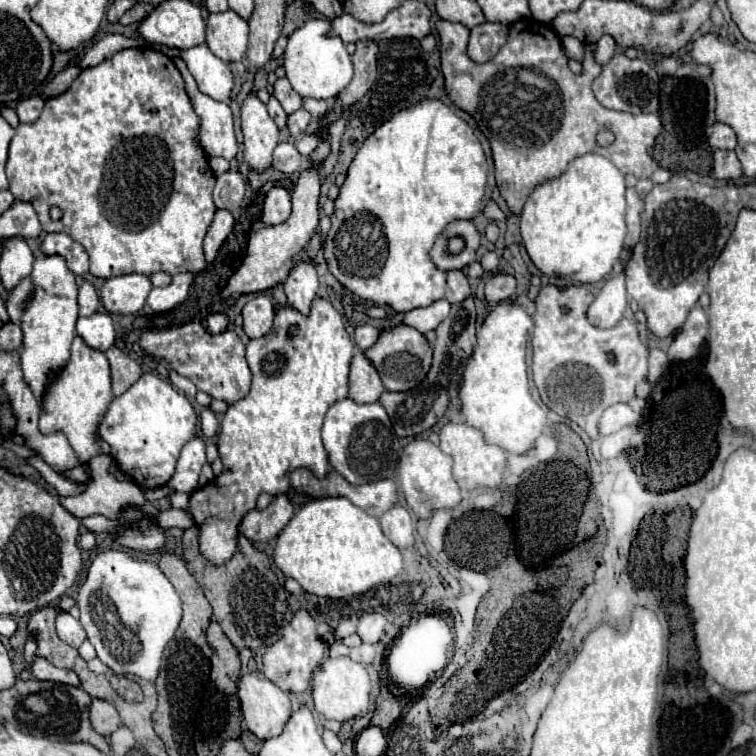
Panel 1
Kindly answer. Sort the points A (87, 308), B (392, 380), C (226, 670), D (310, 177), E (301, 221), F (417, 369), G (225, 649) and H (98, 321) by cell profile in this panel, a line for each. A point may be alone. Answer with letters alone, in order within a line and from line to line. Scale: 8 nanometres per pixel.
A
B F
C G
D E
H

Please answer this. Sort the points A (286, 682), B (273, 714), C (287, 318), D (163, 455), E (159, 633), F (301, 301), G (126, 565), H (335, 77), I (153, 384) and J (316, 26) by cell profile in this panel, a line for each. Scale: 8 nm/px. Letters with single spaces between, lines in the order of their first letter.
A
B
C
D I
E G
F
H J

